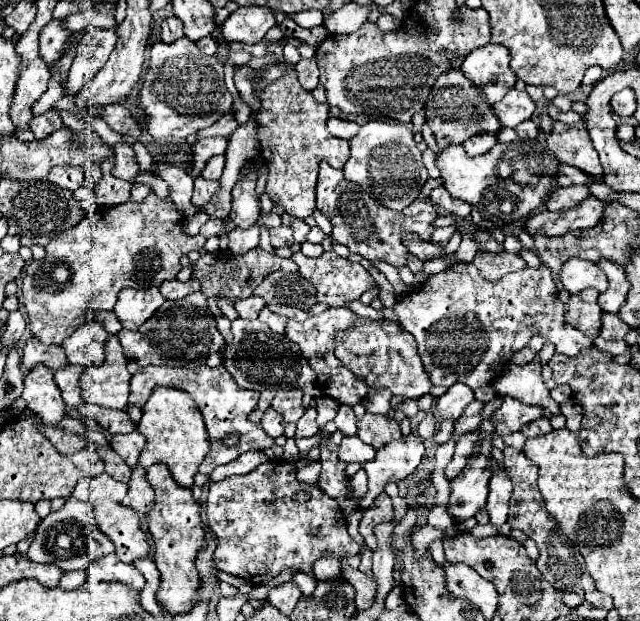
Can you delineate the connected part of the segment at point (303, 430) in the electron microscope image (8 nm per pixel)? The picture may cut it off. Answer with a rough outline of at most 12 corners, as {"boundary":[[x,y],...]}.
{"boundary":[[307,407],[297,421],[295,437],[313,437],[319,433],[317,411]]}

